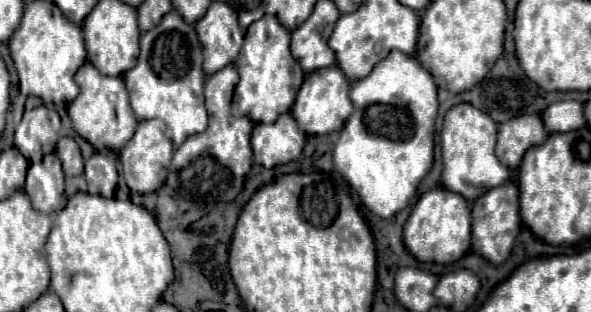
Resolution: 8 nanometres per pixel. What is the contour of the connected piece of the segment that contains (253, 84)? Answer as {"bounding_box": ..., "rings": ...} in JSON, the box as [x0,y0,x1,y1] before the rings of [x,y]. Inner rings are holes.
{"bounding_box":[233,16,303,122],"rings":[[[263,16],[247,28],[245,42],[235,60],[235,68],[241,76],[233,98],[235,114],[247,116],[253,122],[271,122],[275,116],[291,110],[295,92],[303,82],[303,72],[289,52],[289,40],[291,32],[281,26],[275,16]]]}

